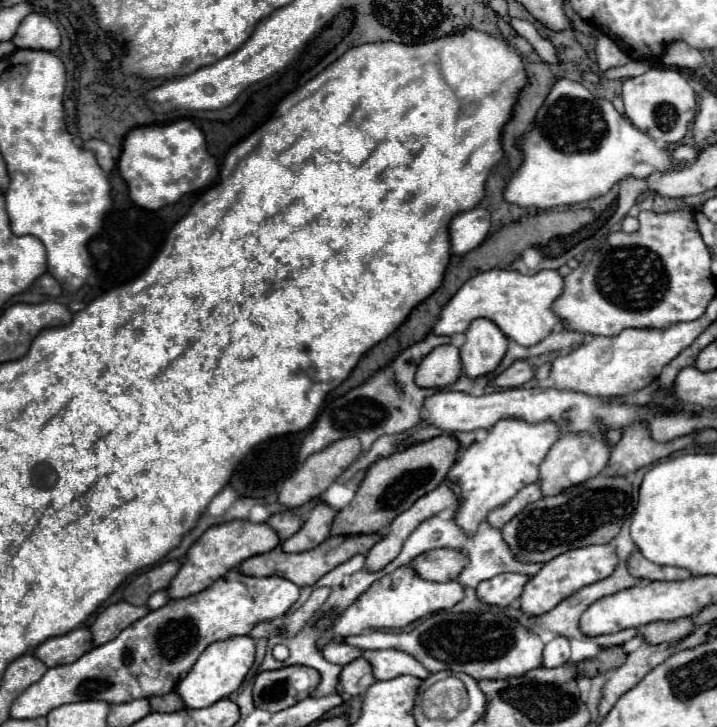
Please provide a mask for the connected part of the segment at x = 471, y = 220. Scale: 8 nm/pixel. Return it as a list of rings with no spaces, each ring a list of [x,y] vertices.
[[[476,206],[468,212],[454,216],[448,230],[452,254],[466,254],[486,240],[490,232],[490,212],[482,206]]]

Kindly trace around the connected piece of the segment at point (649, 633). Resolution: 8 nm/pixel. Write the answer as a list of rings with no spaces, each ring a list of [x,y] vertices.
[[[680,618],[674,622],[652,622],[646,626],[640,626],[638,636],[644,638],[648,644],[662,644],[672,640],[682,640],[692,630],[692,618]]]

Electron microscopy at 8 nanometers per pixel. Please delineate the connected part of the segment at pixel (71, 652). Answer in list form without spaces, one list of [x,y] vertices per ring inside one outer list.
[[[76,628],[68,634],[48,638],[42,642],[38,648],[32,650],[32,654],[42,660],[48,668],[62,666],[62,664],[72,664],[80,656],[84,656],[92,644],[90,644],[90,630],[88,628]]]

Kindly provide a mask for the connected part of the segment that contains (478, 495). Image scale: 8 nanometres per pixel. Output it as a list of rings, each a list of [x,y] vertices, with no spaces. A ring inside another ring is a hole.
[[[500,420],[488,430],[488,438],[484,442],[474,442],[464,448],[444,480],[444,484],[454,490],[458,500],[458,508],[454,512],[454,522],[458,528],[472,538],[480,522],[484,522],[490,512],[508,504],[508,500],[512,500],[520,488],[536,482],[540,464],[560,434],[560,424],[554,422],[528,424],[524,420]]]

